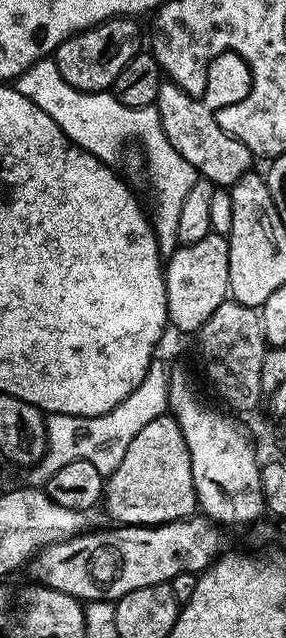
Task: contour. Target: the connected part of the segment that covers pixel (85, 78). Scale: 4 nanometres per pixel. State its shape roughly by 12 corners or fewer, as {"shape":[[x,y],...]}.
{"shape":[[112,17],[52,54],[64,83],[109,90],[143,52],[134,17]]}

